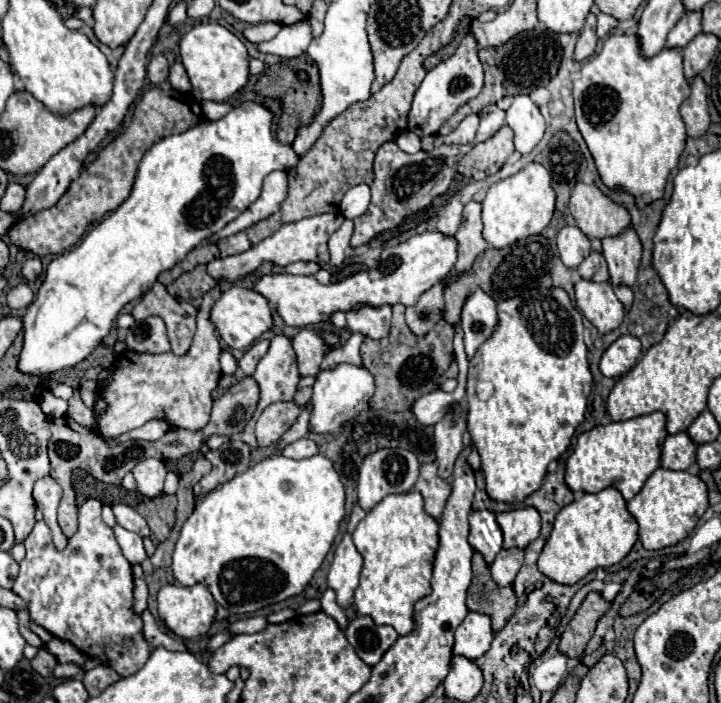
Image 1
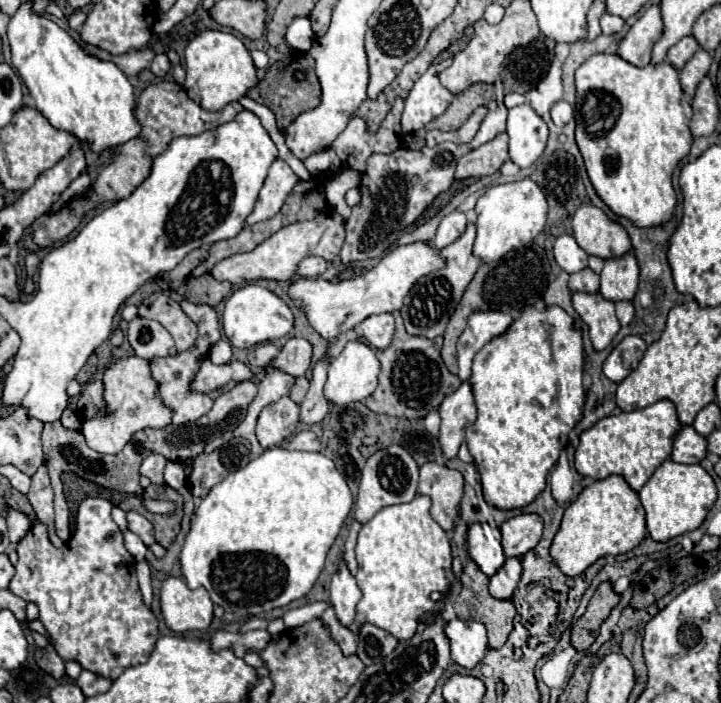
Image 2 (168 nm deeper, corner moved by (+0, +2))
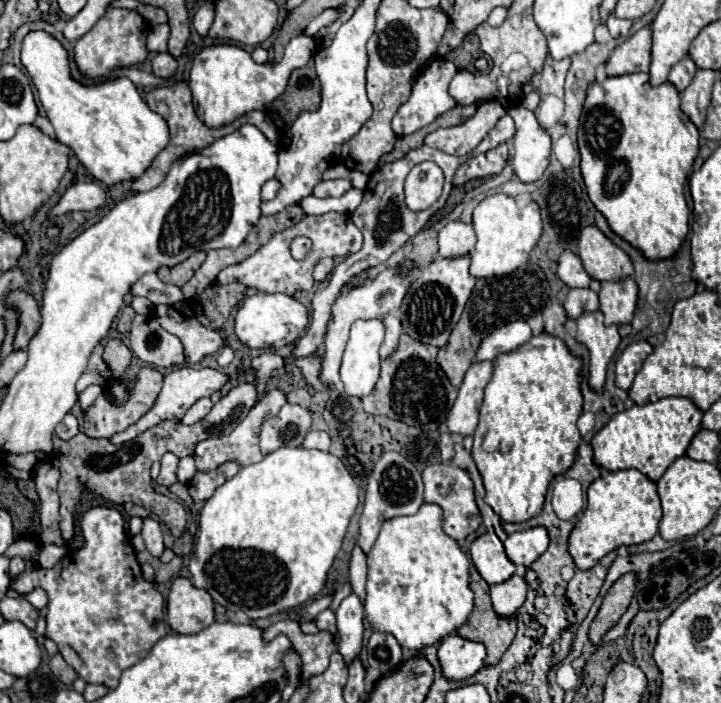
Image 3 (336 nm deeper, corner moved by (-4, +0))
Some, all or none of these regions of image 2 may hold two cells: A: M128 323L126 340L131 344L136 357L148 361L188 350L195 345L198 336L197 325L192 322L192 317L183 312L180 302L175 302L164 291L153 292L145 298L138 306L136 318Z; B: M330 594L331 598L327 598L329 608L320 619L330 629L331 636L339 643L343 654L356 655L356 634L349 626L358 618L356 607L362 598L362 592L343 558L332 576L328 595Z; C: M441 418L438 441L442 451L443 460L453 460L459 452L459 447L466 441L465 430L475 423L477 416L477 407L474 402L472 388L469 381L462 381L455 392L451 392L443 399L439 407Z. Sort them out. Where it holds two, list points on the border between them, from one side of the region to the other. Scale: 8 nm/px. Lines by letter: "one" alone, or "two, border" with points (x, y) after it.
A: two, border (138, 316), (158, 321), (172, 337), (175, 349), (178, 352)
B: two, border (331, 605), (336, 617), (348, 627)
C: one

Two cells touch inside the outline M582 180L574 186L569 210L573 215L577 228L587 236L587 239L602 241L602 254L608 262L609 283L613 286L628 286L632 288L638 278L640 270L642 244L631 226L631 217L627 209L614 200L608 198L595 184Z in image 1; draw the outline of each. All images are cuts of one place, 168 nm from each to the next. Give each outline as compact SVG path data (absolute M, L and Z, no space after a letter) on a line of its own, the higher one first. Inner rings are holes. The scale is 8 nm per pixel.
M582 180L574 186L568 208L587 239L602 241L631 227L631 217L624 206L608 198L593 182L585 183Z
M631 226L615 237L602 240L602 254L608 262L609 283L632 288L640 270L642 244Z

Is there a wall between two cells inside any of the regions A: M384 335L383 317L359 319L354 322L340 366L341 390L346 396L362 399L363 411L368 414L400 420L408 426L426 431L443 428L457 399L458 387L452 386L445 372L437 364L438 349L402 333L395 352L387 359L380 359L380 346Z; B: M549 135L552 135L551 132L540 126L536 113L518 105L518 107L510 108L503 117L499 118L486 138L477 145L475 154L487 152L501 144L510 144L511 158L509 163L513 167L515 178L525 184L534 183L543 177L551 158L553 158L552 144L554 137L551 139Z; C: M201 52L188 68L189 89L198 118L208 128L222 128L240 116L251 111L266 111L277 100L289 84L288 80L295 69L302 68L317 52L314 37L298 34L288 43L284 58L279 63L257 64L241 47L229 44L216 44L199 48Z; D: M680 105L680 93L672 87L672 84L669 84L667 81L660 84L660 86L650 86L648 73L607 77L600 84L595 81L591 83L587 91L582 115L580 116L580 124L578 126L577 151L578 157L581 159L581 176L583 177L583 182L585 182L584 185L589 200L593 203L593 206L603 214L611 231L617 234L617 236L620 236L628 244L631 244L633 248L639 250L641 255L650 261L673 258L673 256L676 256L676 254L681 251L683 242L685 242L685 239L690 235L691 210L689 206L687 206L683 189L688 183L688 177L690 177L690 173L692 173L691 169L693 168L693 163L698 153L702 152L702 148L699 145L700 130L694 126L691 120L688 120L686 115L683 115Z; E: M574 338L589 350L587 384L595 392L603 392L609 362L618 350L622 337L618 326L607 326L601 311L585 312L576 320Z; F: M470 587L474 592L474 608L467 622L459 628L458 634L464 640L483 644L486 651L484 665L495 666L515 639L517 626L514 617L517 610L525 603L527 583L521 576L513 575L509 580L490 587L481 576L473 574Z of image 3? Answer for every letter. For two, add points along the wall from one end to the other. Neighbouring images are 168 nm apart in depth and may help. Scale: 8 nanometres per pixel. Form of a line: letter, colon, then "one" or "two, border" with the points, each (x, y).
A: two, border (382, 359), (379, 362), (378, 380), (370, 392), (361, 398)
B: two, border (508, 112), (515, 126), (514, 136), (510, 144)
C: one
D: one
E: one
F: two, border (490, 587), (489, 599), (492, 609), (502, 617), (513, 618)

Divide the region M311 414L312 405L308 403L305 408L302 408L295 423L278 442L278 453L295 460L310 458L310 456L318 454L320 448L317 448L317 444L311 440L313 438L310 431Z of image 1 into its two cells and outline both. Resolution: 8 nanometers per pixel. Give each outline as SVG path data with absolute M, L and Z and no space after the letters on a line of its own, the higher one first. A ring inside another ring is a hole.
M310 403L306 404L305 408L302 408L301 414L295 423L285 432L284 436L281 438L277 445L277 452L281 453L283 448L295 440L300 440L311 436L310 431L310 419L312 414L312 405Z
M308 436L300 440L295 440L291 444L287 444L283 448L280 454L286 456L287 458L292 458L295 460L300 460L302 458L310 458L310 456L315 456L320 451L320 448L317 448L317 444L311 440L313 436Z

